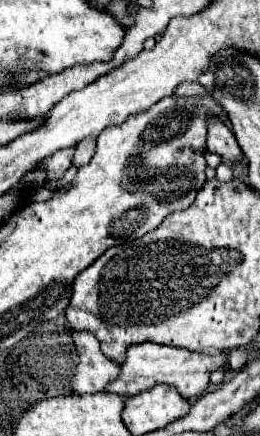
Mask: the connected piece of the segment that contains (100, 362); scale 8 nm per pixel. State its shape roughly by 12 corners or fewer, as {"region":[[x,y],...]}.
{"region":[[71,330],[80,365],[74,393],[100,393],[118,379],[94,335]]}

